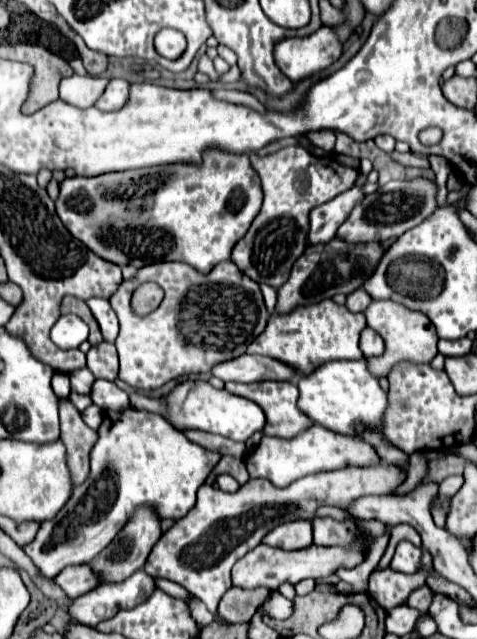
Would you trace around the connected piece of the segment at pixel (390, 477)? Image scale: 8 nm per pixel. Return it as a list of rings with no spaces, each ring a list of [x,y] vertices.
[[[397,465],[345,467],[337,471],[315,473],[283,489],[275,487],[267,479],[249,479],[235,493],[225,493],[205,483],[197,491],[195,509],[191,509],[187,517],[175,521],[151,549],[145,563],[145,573],[183,585],[187,591],[199,597],[213,615],[217,615],[217,603],[231,587],[231,567],[237,559],[257,547],[271,529],[283,521],[313,519],[315,511],[323,505],[343,509],[343,505],[351,505],[351,501],[365,495],[395,493],[395,485],[401,483],[403,469]]]

